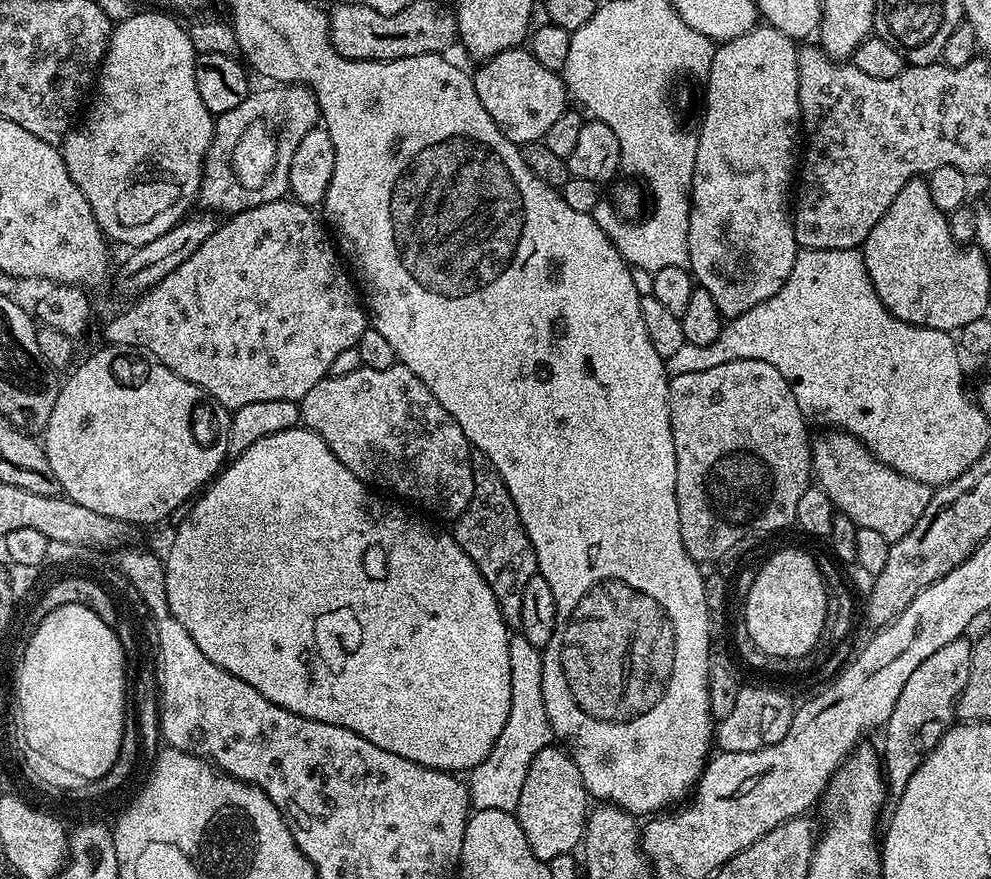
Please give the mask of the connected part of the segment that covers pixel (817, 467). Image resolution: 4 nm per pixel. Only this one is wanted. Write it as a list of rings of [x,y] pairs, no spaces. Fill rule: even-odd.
[[[834,430],[820,435],[822,436],[815,437],[812,443],[813,473],[819,487],[830,497],[833,507],[839,513],[848,516],[857,527],[875,530],[878,534],[882,534],[890,544],[905,537],[929,505],[933,493],[931,487],[886,466],[877,460],[860,440],[846,432]]]

